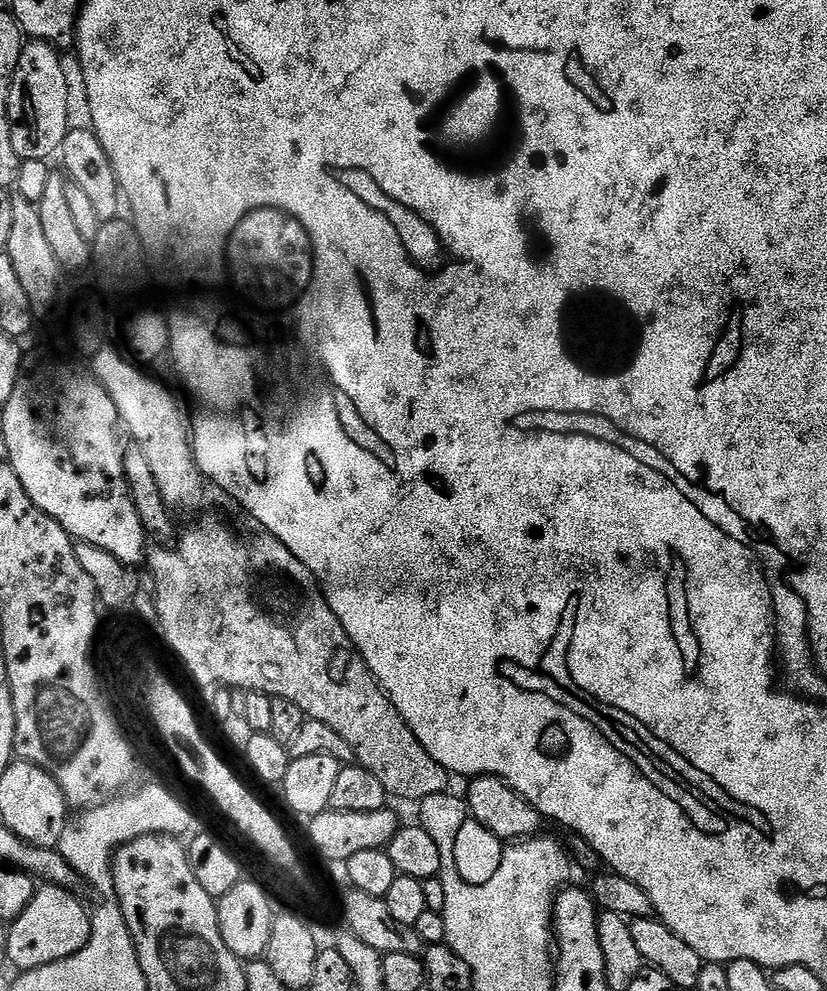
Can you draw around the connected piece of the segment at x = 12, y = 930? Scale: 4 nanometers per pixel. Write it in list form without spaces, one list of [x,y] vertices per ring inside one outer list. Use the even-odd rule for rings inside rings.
[[[44,886],[22,910],[17,920],[11,921],[8,930],[8,964],[11,967],[27,970],[41,968],[50,962],[58,962],[62,958],[70,958],[78,954],[87,944],[92,933],[92,917],[89,909],[84,909],[73,891],[67,888]]]

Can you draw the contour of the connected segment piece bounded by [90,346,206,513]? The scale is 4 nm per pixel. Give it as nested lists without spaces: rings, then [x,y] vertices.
[[[105,346],[95,352],[91,357],[91,373],[114,398],[123,431],[132,435],[131,443],[142,454],[142,458],[146,458],[154,474],[154,482],[158,482],[158,490],[162,490],[164,501],[174,506],[177,513],[192,512],[204,500],[206,481],[192,456],[190,424],[185,409],[184,412],[180,409],[175,394],[162,381],[147,376],[139,363],[112,347]]]

